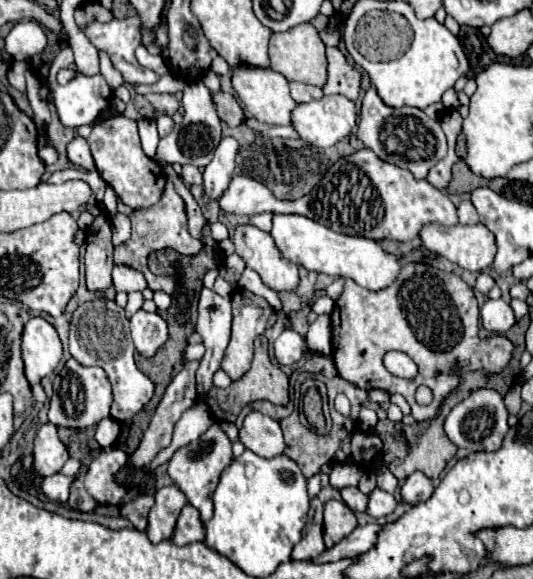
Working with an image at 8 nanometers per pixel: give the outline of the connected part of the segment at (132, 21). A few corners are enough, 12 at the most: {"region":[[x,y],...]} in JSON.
{"region":[[138,16],[92,22],[84,34],[106,50],[128,84],[156,84],[134,58]]}

